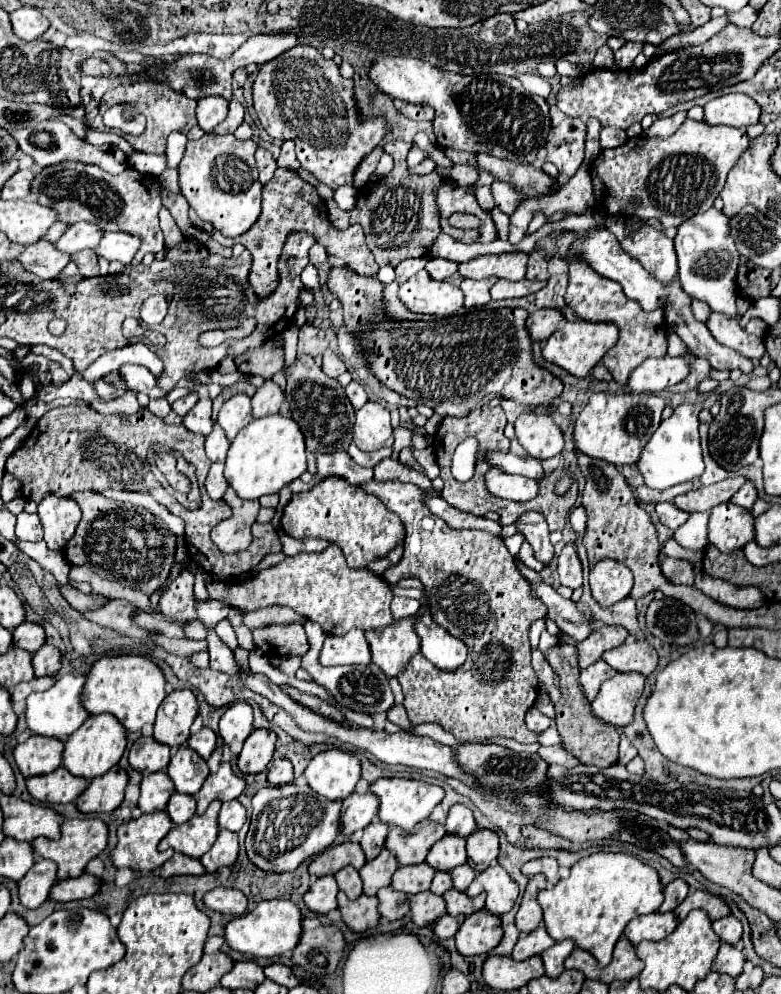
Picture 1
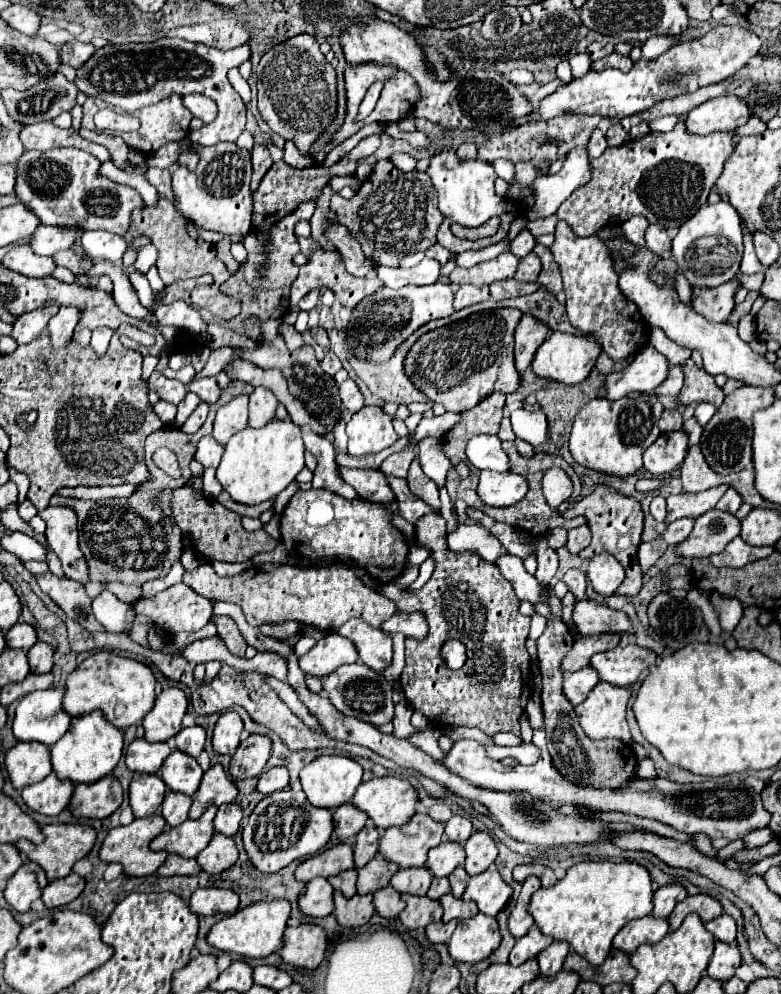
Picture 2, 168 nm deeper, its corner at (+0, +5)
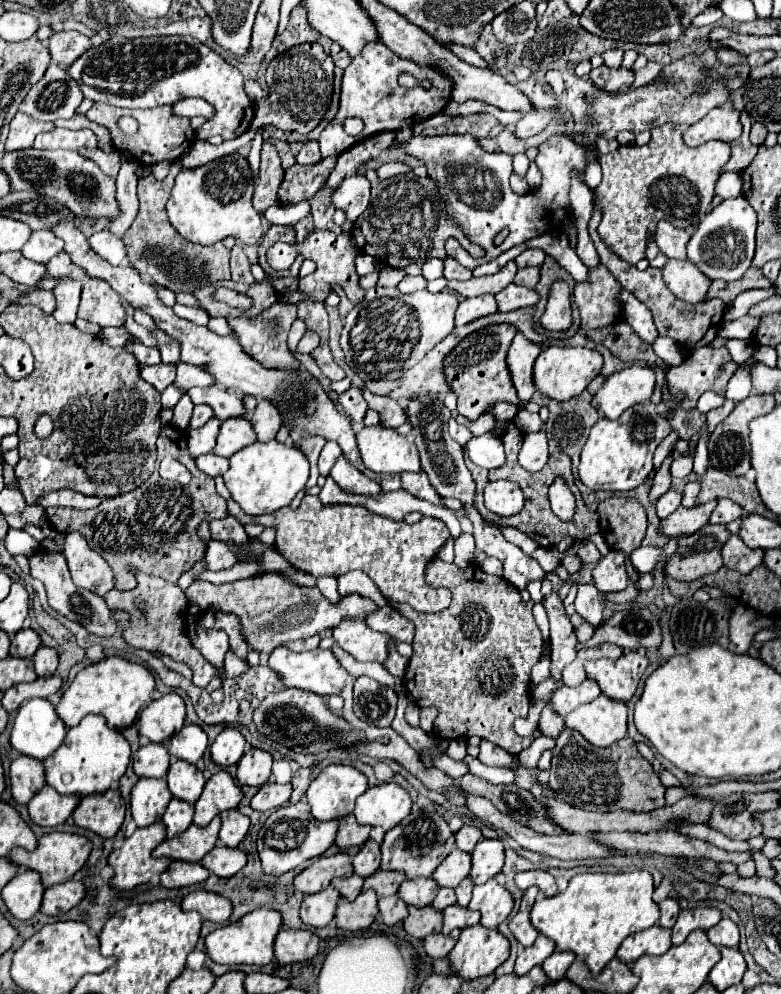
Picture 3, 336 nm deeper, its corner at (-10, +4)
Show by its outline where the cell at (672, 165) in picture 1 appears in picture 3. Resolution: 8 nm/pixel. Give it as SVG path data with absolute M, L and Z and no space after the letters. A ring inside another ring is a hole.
M671 122L653 128L651 142L645 146L637 146L637 144L619 146L615 152L601 156L599 162L603 168L603 182L591 192L593 192L593 204L603 212L601 226L599 226L599 234L603 242L629 264L637 264L641 258L645 258L647 234L655 232L659 220L667 220L677 228L697 226L711 206L711 200L715 196L715 184L729 158L731 158L731 146L721 140L719 142L713 140L709 144L689 148L687 144L683 144L683 130Z

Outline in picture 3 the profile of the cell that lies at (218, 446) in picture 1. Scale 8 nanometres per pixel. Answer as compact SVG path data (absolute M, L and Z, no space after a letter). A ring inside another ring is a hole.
M209 452L209 454L203 454L203 456L197 458L197 466L199 466L199 470L203 470L205 474L215 478L215 476L223 476L227 472L229 458L215 456L213 452Z

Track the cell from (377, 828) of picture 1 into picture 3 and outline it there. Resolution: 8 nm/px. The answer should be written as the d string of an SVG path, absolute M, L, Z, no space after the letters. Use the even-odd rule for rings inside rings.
M367 840L361 850L355 854L353 858L353 868L355 868L355 874L367 878L371 876L373 872L377 872L379 868L379 856L381 856L381 846L375 842L375 840Z

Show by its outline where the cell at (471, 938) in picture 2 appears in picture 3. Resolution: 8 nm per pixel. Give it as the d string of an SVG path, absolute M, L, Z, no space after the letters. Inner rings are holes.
M481 924L471 926L471 928L463 928L459 942L455 944L453 952L449 954L451 966L455 970L457 976L461 978L477 978L477 976L487 976L491 972L495 972L495 968L499 964L503 964L509 958L509 940L495 928L483 928Z

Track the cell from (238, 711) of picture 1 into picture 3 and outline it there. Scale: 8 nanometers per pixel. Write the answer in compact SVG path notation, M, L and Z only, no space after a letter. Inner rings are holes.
M227 726L211 746L211 758L221 766L237 764L243 752L245 752L245 738L235 726Z

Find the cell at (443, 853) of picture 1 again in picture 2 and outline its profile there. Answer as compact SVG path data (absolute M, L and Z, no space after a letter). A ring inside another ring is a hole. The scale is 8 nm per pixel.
M445 841L429 851L429 859L427 859L425 867L435 877L449 877L457 867L463 865L463 861L465 861L463 845L453 843L453 841Z

